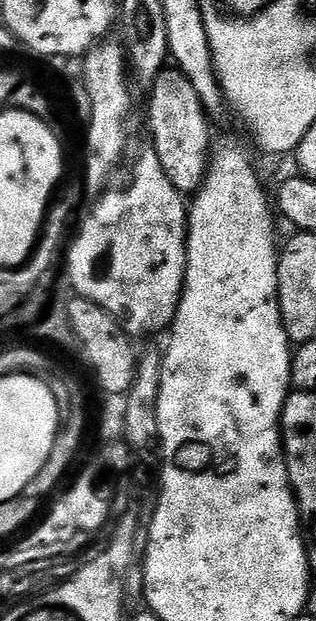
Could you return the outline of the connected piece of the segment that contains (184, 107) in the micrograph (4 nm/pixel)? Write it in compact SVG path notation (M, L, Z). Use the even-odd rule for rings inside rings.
M164 69L151 80L152 96L148 99L148 127L152 130L151 150L156 152L166 177L182 193L200 190L208 170L210 142L208 143L208 122L210 116L204 110L198 92L190 81L177 69Z

